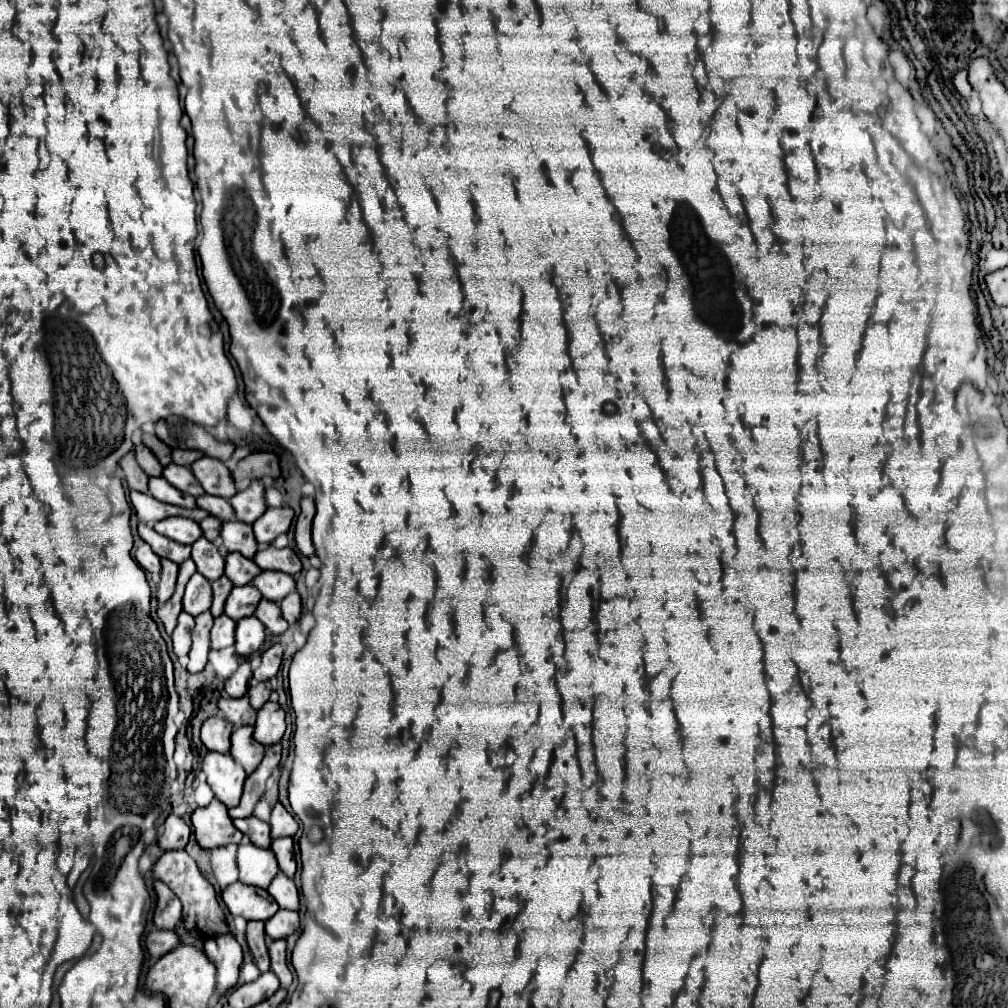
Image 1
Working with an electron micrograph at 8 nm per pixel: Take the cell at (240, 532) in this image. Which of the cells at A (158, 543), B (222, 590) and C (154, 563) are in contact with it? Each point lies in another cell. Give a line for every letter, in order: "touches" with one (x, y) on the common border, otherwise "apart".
A: apart
B: apart
C: apart

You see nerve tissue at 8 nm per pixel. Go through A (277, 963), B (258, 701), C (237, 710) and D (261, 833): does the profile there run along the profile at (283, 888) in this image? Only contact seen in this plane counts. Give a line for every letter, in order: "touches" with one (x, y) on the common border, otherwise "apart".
A: apart
B: apart
C: apart
D: apart

